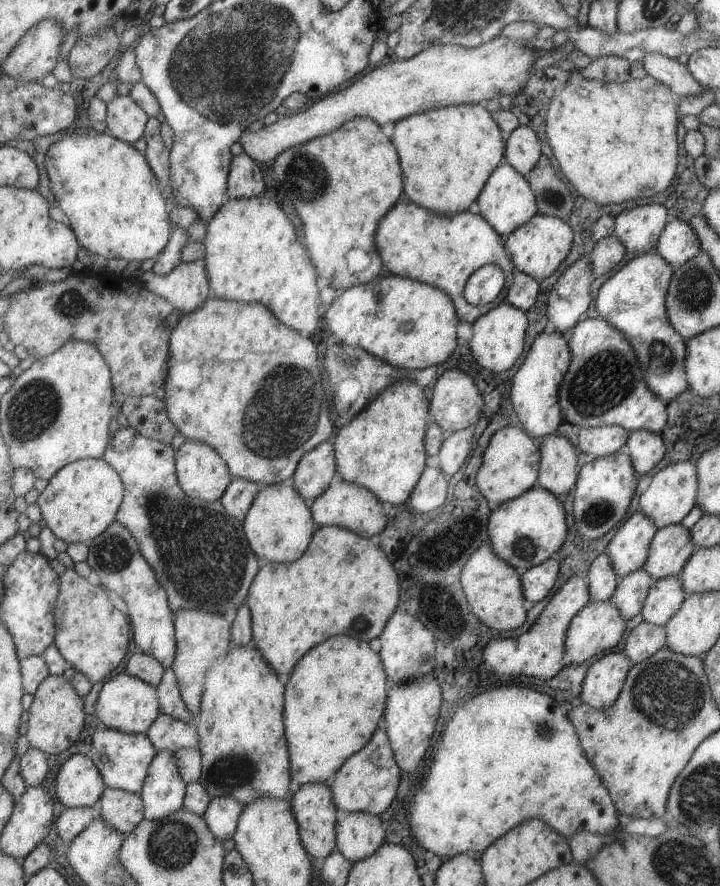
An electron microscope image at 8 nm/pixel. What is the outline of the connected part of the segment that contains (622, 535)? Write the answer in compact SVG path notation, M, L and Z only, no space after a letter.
M640 511L633 513L621 524L604 550L611 559L618 578L643 566L656 529L656 526Z

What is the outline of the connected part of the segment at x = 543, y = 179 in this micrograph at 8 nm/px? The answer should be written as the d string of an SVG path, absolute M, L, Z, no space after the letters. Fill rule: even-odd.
M542 155L524 175L536 201L536 213L567 221L573 208L572 194L557 176L551 162Z

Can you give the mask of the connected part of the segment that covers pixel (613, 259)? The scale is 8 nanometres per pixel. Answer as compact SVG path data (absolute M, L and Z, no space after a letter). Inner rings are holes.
M613 234L601 238L595 248L591 250L591 258L589 258L589 266L597 277L603 276L612 268L615 268L619 261L625 256L625 250Z

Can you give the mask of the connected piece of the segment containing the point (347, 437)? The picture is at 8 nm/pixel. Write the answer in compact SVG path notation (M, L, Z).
M403 378L401 382L393 382L381 390L381 393L377 394L377 397L367 404L364 410L349 421L347 426L337 430L332 445L337 477L369 490L384 507L406 503L425 468L427 456L424 448L424 435L428 413L427 398L415 381Z

